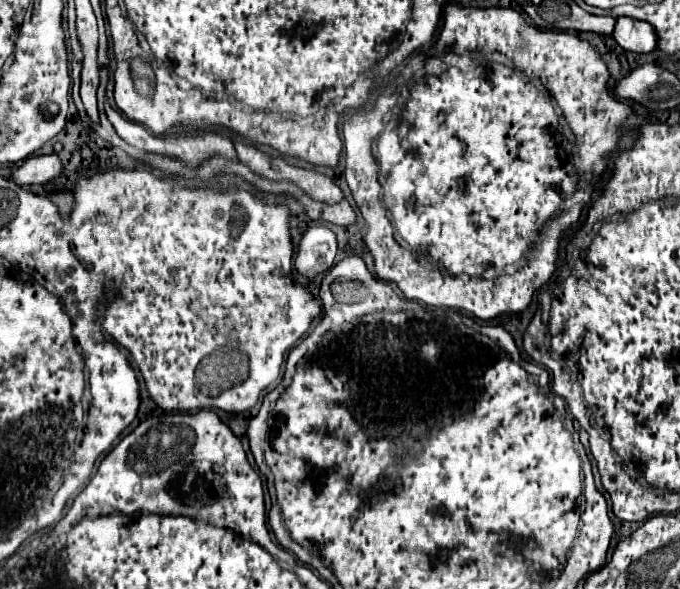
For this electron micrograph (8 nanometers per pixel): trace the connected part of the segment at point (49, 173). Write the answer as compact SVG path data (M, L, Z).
M55 154L49 156L35 156L31 160L25 160L21 168L17 168L11 174L11 182L19 186L31 186L31 184L45 184L59 176L63 172L63 164Z

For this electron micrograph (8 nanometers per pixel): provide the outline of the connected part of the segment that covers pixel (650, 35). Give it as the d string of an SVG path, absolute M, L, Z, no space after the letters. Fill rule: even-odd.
M617 18L613 38L623 50L631 50L637 54L649 54L657 48L657 34L653 26L633 18Z

